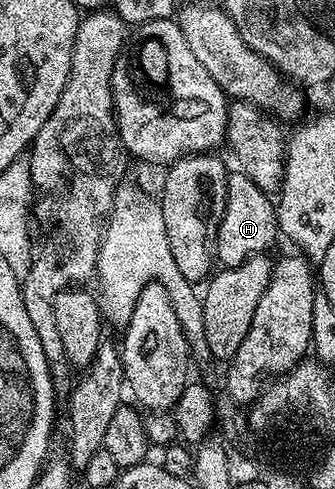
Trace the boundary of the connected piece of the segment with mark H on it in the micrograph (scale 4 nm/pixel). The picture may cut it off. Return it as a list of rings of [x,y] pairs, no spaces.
[[[240,173],[230,174],[227,178],[227,201],[223,221],[217,234],[216,262],[222,268],[238,267],[256,255],[264,255],[269,246],[279,239],[277,209],[274,200],[251,177]]]

